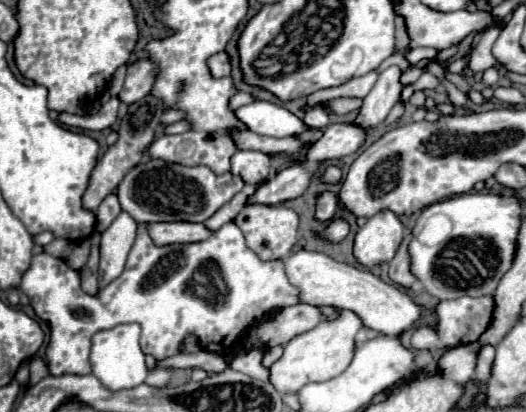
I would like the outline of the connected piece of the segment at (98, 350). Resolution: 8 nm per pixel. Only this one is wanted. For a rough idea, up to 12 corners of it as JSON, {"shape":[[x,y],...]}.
{"shape":[[140,326],[92,336],[92,374],[104,388],[146,380]]}

